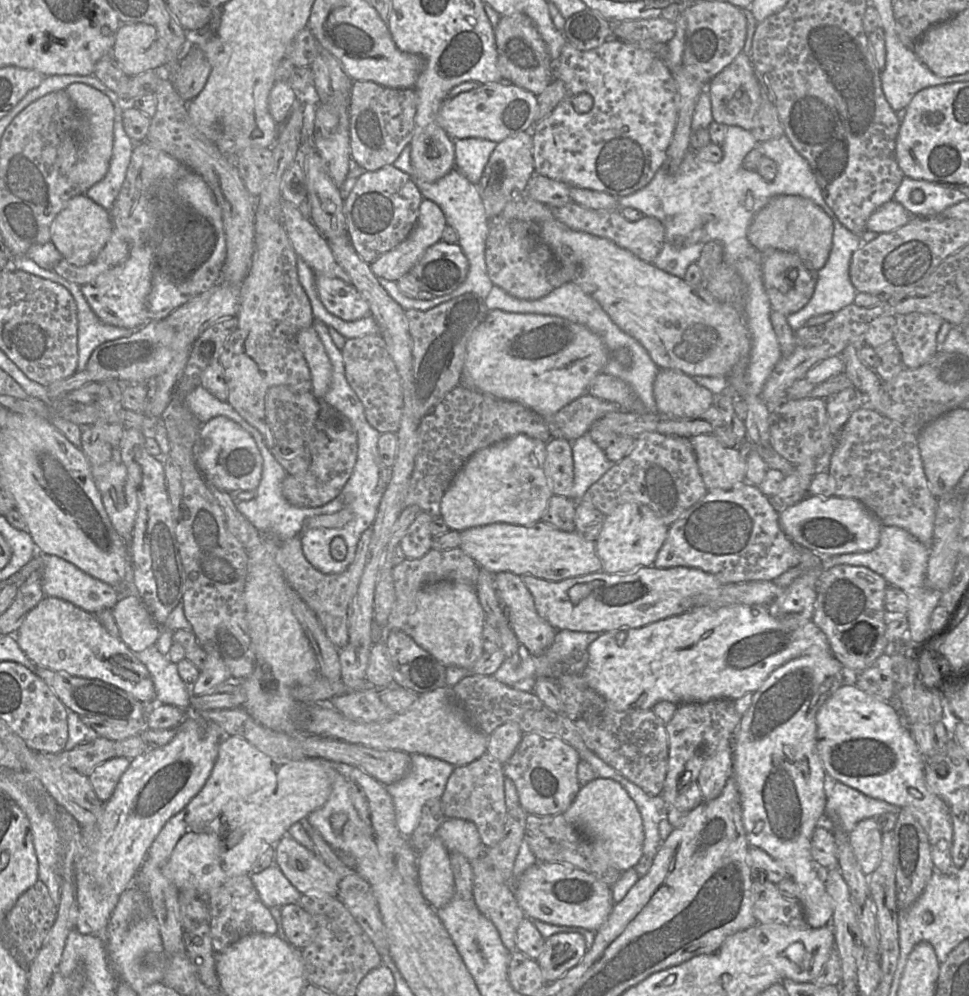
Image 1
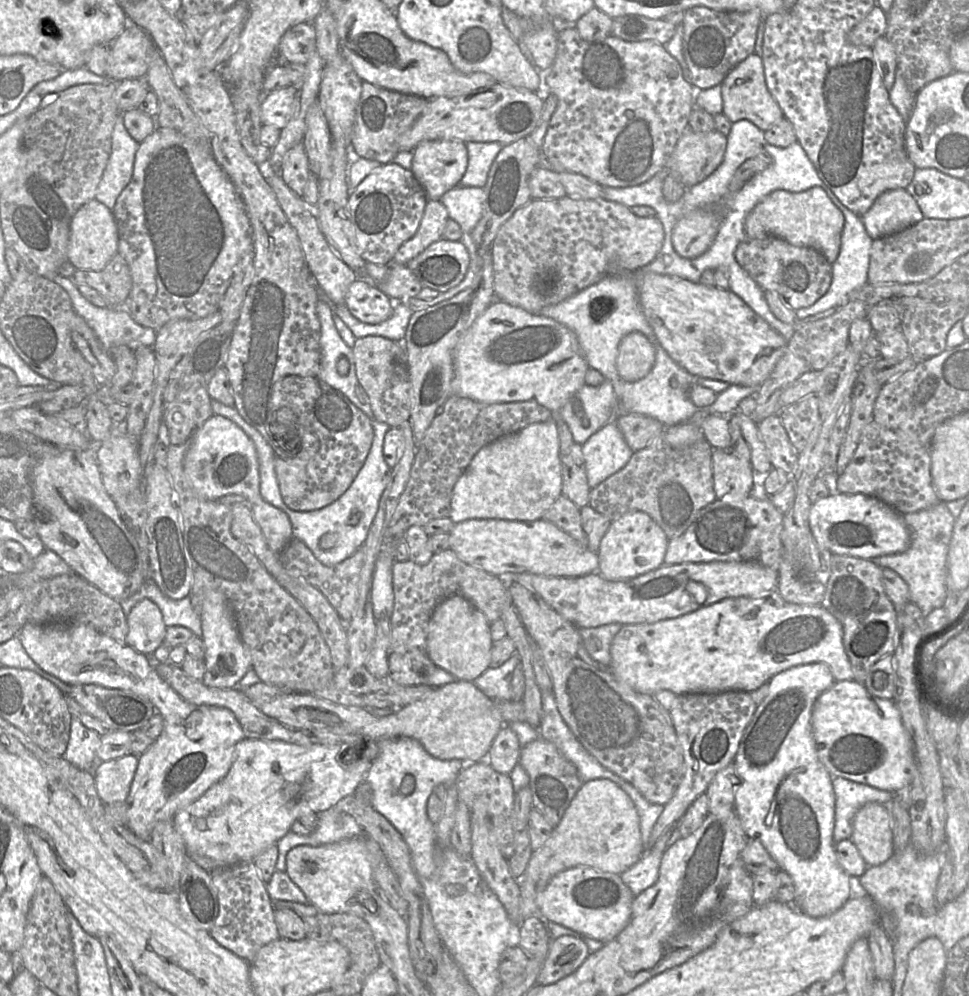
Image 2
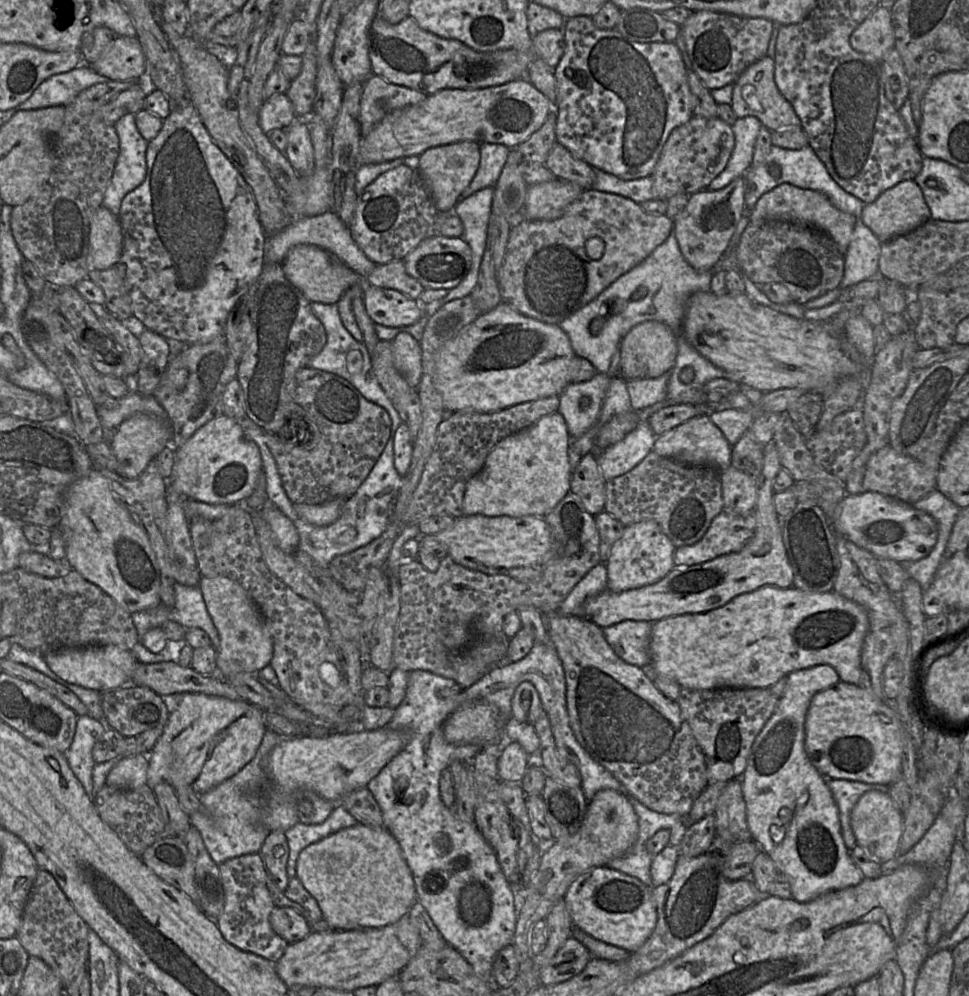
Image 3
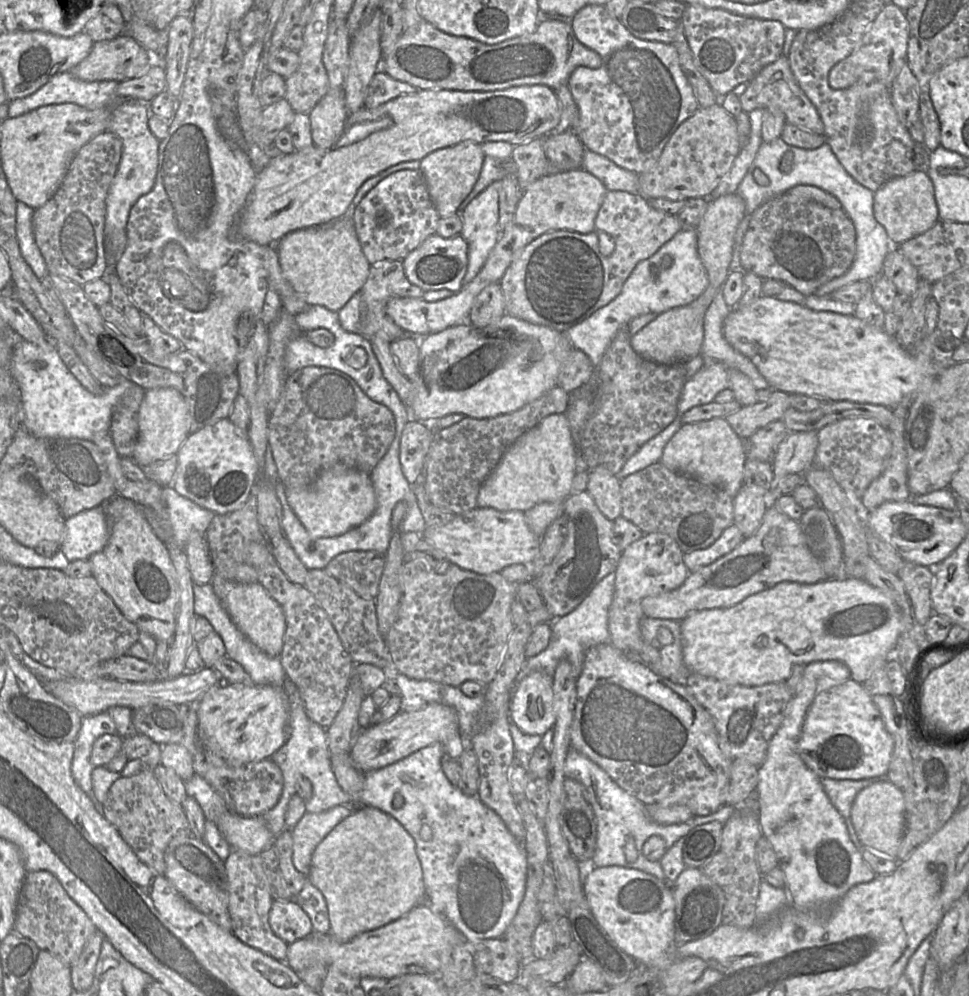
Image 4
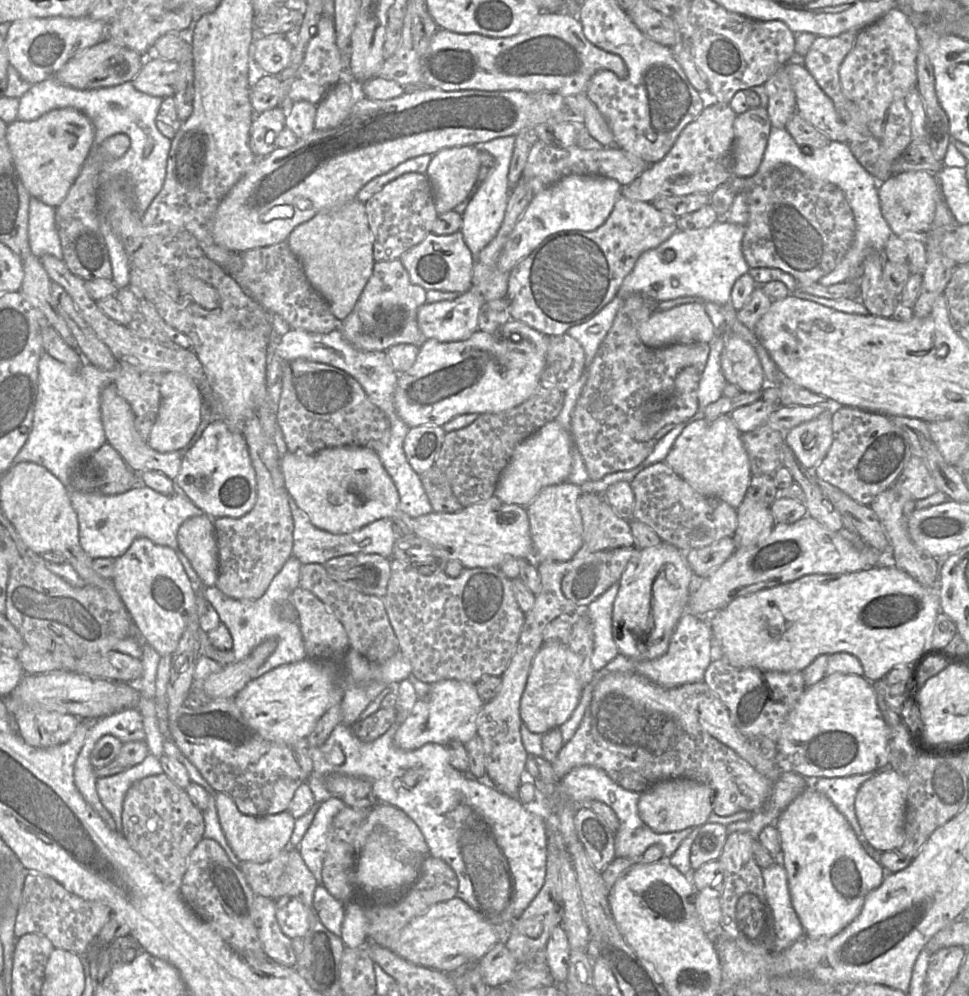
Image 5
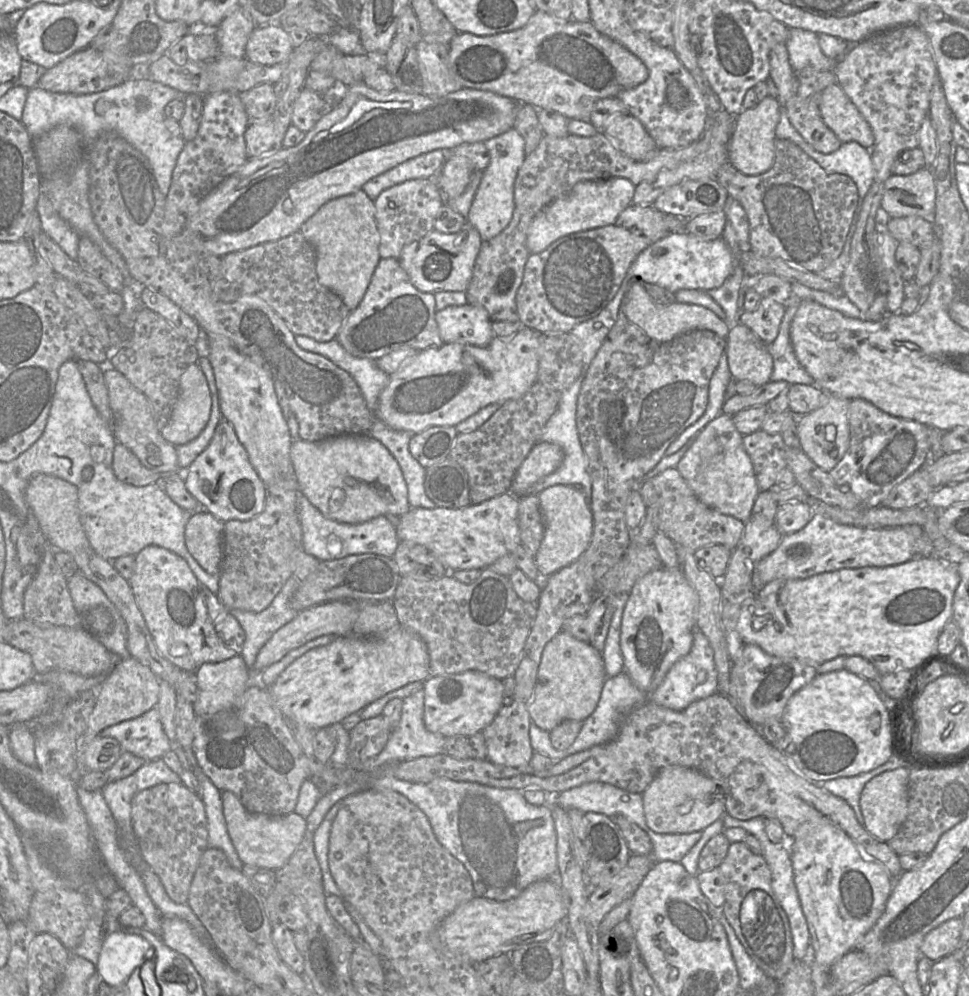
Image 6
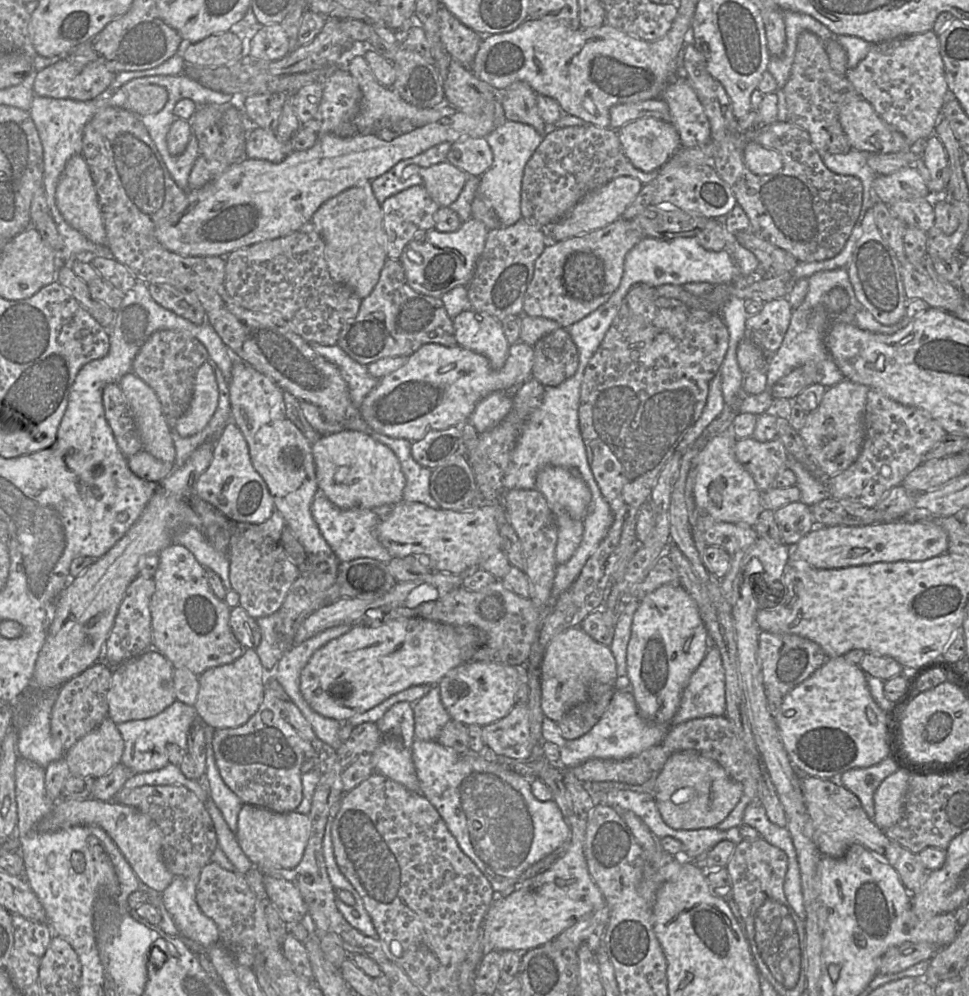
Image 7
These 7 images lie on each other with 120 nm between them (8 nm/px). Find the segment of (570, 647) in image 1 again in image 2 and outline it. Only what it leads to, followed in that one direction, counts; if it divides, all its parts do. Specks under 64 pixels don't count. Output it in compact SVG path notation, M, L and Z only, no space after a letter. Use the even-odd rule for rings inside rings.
M608 624L595 628L579 629L586 651L598 664L604 667L611 664L610 647L622 627L621 624ZM513 654L510 658L496 669L489 668L472 682L479 691L491 700L512 700L511 681L513 671L519 663L519 655Z

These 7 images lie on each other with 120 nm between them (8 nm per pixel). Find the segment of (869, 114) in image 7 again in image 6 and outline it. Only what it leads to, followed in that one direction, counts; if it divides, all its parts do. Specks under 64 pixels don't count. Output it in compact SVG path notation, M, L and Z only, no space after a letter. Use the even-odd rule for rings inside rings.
M838 83L822 91L820 113L842 143L857 142L867 149L873 147L875 138L871 126Z

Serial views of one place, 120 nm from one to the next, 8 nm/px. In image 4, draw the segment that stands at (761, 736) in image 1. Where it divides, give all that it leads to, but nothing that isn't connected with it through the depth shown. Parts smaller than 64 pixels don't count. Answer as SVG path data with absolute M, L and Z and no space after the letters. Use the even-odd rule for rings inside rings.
M814 661L804 667L800 689L788 703L783 721L771 738L766 756L758 769L758 782L755 789L758 798L757 819L764 836L773 846L778 867L784 873L790 905L801 911L819 912L827 910L851 887L872 881L876 874L863 860L848 834L844 818L832 805L825 793L821 779L802 761L797 752L805 716L814 698L823 690L850 679L849 668L840 661Z

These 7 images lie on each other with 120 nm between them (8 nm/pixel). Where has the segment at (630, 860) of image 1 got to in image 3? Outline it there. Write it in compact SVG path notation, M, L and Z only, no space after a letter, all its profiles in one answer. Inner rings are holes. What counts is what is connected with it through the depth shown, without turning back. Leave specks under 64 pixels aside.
M600 790L588 801L580 830L571 837L556 840L541 854L537 871L524 886L524 899L512 940L519 961L519 972L529 973L532 968L534 955L530 951L530 936L534 925L545 920L577 877L595 867L607 866L610 861L627 853L636 842L638 832L638 817L630 801L614 790Z

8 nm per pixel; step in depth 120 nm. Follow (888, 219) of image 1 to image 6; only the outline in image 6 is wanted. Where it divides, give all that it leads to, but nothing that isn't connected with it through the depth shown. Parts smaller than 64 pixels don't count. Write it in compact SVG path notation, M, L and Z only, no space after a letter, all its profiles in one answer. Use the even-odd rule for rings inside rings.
M929 168L911 175L892 174L885 182L881 215L885 218L919 216L932 223L936 188Z

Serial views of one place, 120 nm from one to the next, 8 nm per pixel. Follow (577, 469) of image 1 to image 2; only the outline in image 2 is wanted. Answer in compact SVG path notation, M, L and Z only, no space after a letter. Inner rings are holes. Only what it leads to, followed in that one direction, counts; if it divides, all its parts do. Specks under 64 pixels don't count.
M614 421L602 426L581 447L591 489L622 469L634 453Z

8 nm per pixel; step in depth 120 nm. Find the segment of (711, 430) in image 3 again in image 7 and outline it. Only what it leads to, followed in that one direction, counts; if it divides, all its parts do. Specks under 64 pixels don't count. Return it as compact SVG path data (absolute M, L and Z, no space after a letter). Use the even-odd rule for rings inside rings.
M730 431L712 437L697 456L694 497L700 512L715 520L754 527L764 505L763 493L752 476L738 462L734 453L736 438Z

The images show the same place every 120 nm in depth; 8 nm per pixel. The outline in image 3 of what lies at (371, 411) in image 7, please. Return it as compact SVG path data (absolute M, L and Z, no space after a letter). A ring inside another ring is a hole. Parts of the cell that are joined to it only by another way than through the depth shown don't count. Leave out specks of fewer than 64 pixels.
M501 302L492 310L481 313L470 324L462 328L453 338L448 340L436 355L433 384L442 396L443 406L450 411L494 412L510 406L537 400L539 398L560 395L574 377L574 360L576 354L571 346L568 335L558 324L546 323L523 315L505 302Z

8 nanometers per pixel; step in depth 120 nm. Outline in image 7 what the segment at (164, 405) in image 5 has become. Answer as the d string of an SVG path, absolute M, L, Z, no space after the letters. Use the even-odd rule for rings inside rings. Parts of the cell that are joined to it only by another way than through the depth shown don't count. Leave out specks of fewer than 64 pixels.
M207 361L196 373L189 408L175 424L177 433L182 437L190 437L202 431L214 414L218 399L214 366Z

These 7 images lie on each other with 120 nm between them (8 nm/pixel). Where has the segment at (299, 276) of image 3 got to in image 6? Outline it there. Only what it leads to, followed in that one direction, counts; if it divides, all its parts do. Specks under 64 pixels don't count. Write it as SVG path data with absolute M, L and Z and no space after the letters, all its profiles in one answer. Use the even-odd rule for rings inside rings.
M362 189L323 204L299 232L314 247L318 282L336 293L353 311L363 299L373 272L381 259L374 202Z

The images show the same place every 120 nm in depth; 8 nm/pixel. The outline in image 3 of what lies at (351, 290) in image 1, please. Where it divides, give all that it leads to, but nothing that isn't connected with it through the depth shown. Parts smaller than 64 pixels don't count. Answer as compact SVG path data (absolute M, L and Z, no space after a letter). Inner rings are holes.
M365 282L362 298L373 322L386 327L409 326L426 316L425 307L418 299L411 299L394 289Z

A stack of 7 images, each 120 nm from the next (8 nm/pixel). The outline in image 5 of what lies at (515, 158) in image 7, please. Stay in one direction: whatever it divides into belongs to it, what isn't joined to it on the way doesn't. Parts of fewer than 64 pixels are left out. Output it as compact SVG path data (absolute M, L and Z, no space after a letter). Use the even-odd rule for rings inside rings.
M515 136L500 137L487 141L480 146L482 150L487 151L495 158L496 163L494 167L490 168L487 178L477 189L462 214L461 232L466 245L472 253L473 265L481 250L494 238L503 222L512 189L508 183L508 173L515 140Z

